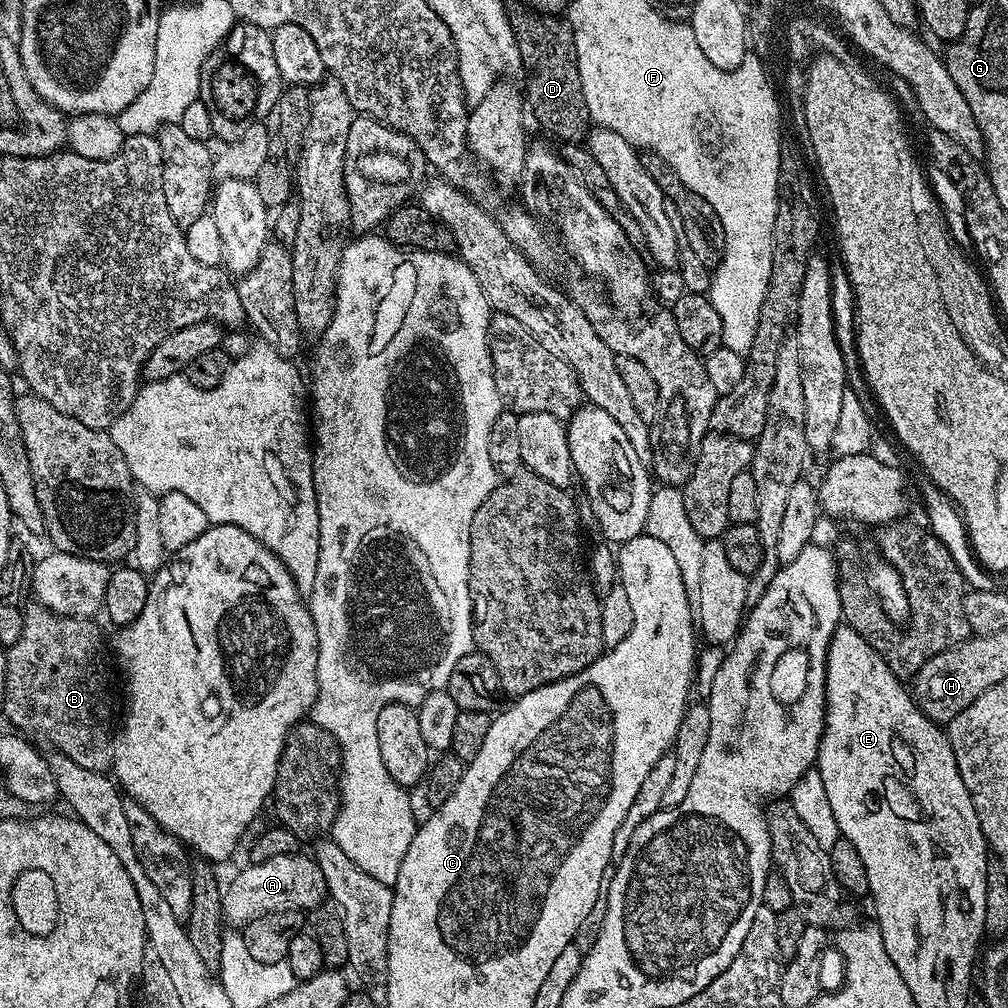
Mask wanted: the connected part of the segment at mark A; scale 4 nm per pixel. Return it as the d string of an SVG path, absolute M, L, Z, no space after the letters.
M282 854L282 858L266 858L266 862L249 863L233 878L222 892L224 919L233 929L243 929L245 924L271 912L285 914L293 910L311 910L325 903L328 896L326 878L311 855Z

